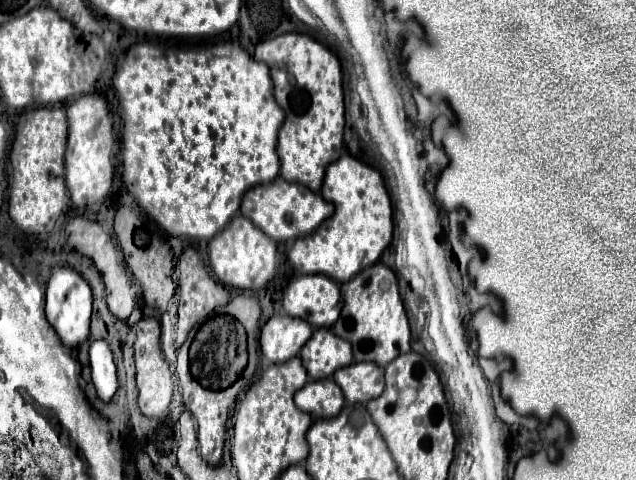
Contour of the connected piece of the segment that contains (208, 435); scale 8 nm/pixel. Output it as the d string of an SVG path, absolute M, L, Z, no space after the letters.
M190 362L188 368L176 368L176 376L182 388L190 388L186 404L198 422L200 454L206 462L218 464L224 450L228 410L236 398L218 398L218 392L222 390L202 390L202 386L194 386L194 378L190 378Z

